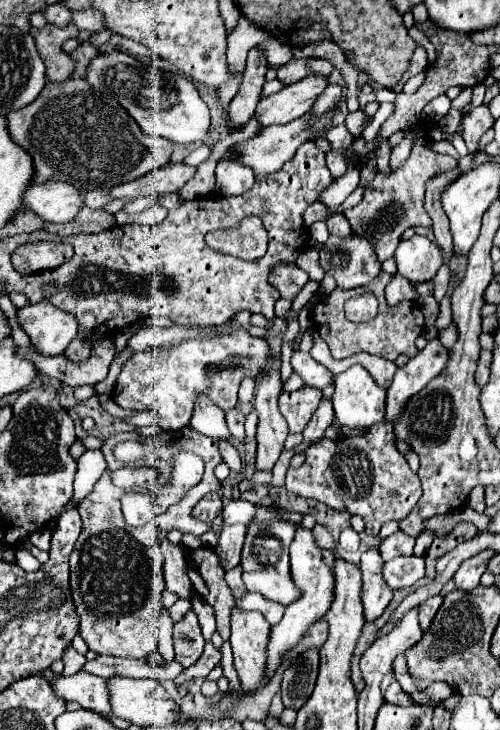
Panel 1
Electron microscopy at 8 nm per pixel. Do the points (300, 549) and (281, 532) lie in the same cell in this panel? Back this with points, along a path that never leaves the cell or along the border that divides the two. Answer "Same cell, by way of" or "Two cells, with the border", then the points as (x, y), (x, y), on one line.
Two cells, with the border (286, 606), (299, 599), (301, 595), (300, 590), (292, 581), (289, 560), (289, 548), (292, 544), (293, 536), (296, 534), (297, 524)

